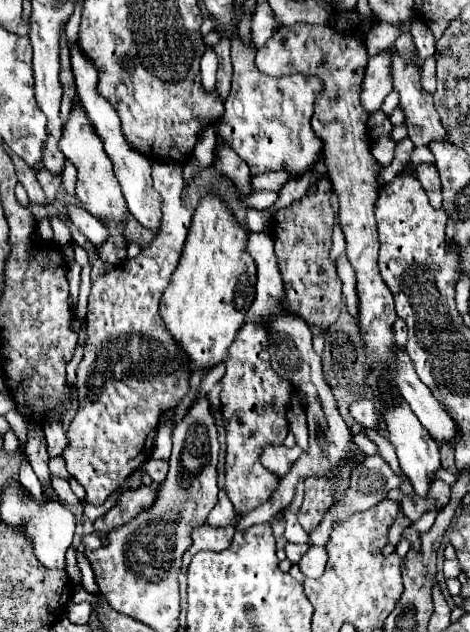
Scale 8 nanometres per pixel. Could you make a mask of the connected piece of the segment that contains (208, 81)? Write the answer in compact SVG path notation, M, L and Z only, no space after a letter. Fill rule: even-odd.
M208 48L202 56L202 62L200 62L200 70L202 70L202 84L206 90L214 90L214 84L216 84L216 70L218 70L218 60L216 60L216 54Z

